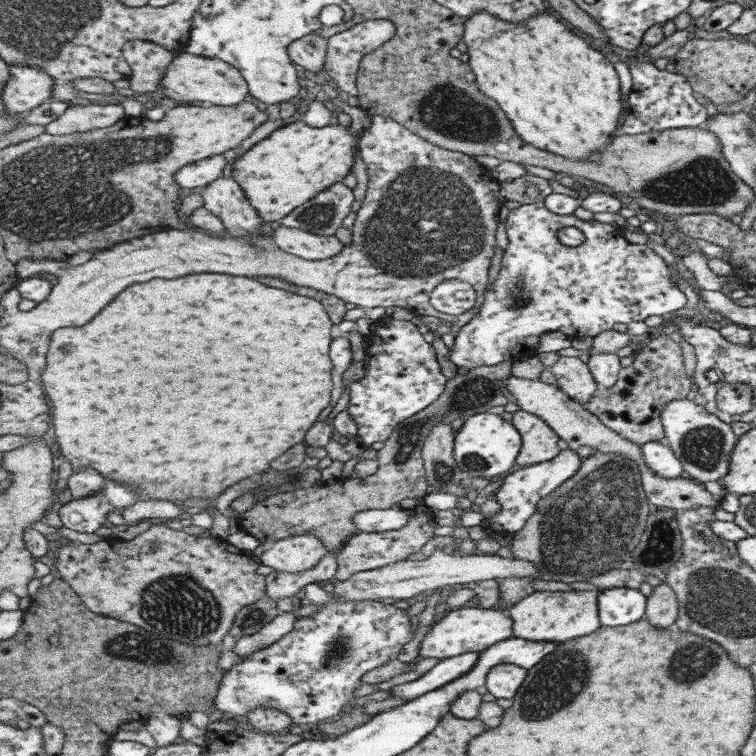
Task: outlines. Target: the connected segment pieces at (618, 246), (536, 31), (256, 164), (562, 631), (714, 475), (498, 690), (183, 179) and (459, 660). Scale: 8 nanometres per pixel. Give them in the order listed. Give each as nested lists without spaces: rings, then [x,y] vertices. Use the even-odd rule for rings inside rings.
[[[545,202],[526,204],[510,211],[506,219],[508,245],[503,252],[501,268],[495,281],[486,290],[484,307],[471,322],[463,325],[455,336],[449,350],[449,359],[459,368],[471,369],[492,367],[509,361],[515,364],[536,354],[533,340],[543,333],[563,332],[567,336],[580,338],[611,330],[615,324],[628,324],[645,320],[649,316],[673,313],[684,307],[685,295],[669,282],[668,267],[647,245],[627,244],[621,238],[621,227],[614,222],[580,220],[577,216],[555,214]],[[574,226],[584,233],[585,240],[576,247],[559,242],[557,234],[561,228]]]
[[[482,10],[468,18],[462,42],[467,45],[470,56],[467,64],[476,76],[479,90],[499,103],[525,142],[567,159],[587,161],[614,141],[622,98],[614,60],[591,48],[581,35],[577,38],[555,16],[540,12],[523,23],[509,23]]]
[[[299,119],[273,132],[267,140],[241,156],[241,160],[235,160],[232,177],[243,186],[247,196],[251,196],[251,204],[255,204],[263,220],[275,226],[297,206],[315,198],[329,186],[343,182],[352,173],[358,155],[358,135],[347,130],[347,125],[315,128]]]
[[[535,591],[508,611],[514,620],[514,636],[533,642],[565,643],[581,636],[588,636],[602,627],[599,591]]]
[[[691,397],[666,402],[659,411],[659,418],[663,441],[682,464],[684,476],[699,483],[708,480],[720,482],[720,478],[728,471],[729,453],[737,438],[731,427],[695,404]]]
[[[498,664],[487,675],[486,689],[495,698],[510,698],[518,694],[529,671],[518,664]]]
[[[223,154],[215,155],[211,159],[183,167],[176,175],[176,180],[183,185],[183,188],[193,189],[198,186],[208,186],[221,177],[225,166],[227,166],[227,158]]]
[[[467,652],[461,656],[439,660],[432,669],[417,680],[391,688],[392,696],[390,697],[412,701],[428,692],[440,689],[442,686],[461,678],[464,674],[469,674],[479,662],[481,654],[481,652]]]

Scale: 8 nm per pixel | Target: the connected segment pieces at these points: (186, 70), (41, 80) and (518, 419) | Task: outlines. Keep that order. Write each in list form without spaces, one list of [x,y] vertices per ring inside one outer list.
[[[183,53],[173,61],[166,74],[161,77],[158,96],[165,96],[178,102],[199,101],[206,105],[233,107],[243,103],[250,94],[250,86],[246,77],[235,66],[217,60],[217,58],[205,58],[195,54]]]
[[[15,64],[10,68],[10,77],[1,97],[7,113],[25,115],[52,100],[55,79],[51,73],[23,64]]]
[[[519,409],[512,416],[512,423],[522,433],[522,451],[518,456],[521,467],[532,467],[547,460],[553,460],[562,451],[559,448],[560,436],[545,420],[535,413]]]

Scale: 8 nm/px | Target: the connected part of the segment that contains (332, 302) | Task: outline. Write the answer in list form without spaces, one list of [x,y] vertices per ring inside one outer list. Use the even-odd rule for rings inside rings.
[[[256,277],[256,280],[267,286],[281,288],[282,290],[293,292],[301,296],[315,298],[315,300],[319,300],[319,302],[325,306],[325,310],[327,310],[327,314],[329,314],[329,318],[331,318],[333,324],[337,325],[342,321],[341,318],[344,316],[346,311],[344,307],[345,302],[333,294],[328,294],[307,286],[295,285],[287,280],[280,280],[278,278]]]

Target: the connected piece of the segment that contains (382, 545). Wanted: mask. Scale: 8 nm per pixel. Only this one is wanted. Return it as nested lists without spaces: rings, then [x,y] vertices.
[[[416,505],[415,508],[405,510],[411,515],[411,520],[407,526],[401,530],[391,530],[391,532],[362,532],[358,535],[353,535],[343,550],[338,555],[339,568],[336,573],[335,581],[347,581],[351,576],[357,575],[359,572],[371,571],[387,567],[390,564],[407,560],[407,556],[415,554],[433,539],[435,536],[435,526],[433,522],[433,513],[425,506]]]

